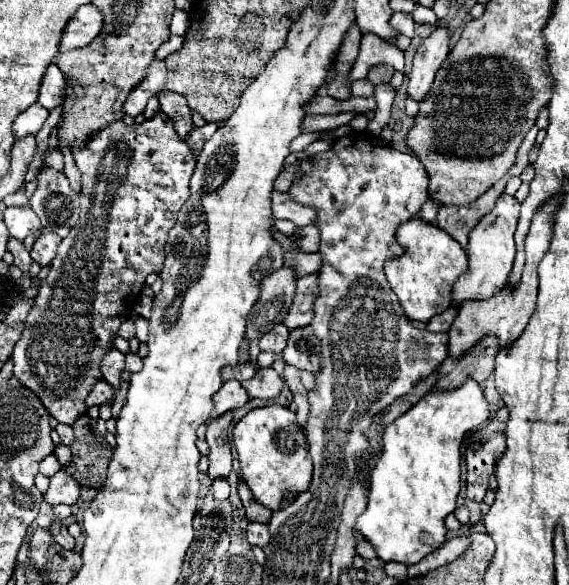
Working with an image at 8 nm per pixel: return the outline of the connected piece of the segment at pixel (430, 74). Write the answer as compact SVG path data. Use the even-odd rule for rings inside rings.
M439 25L433 29L433 33L421 41L419 49L413 57L413 69L407 81L407 93L421 101L429 87L433 85L435 71L441 67L449 53L449 29L445 25Z

